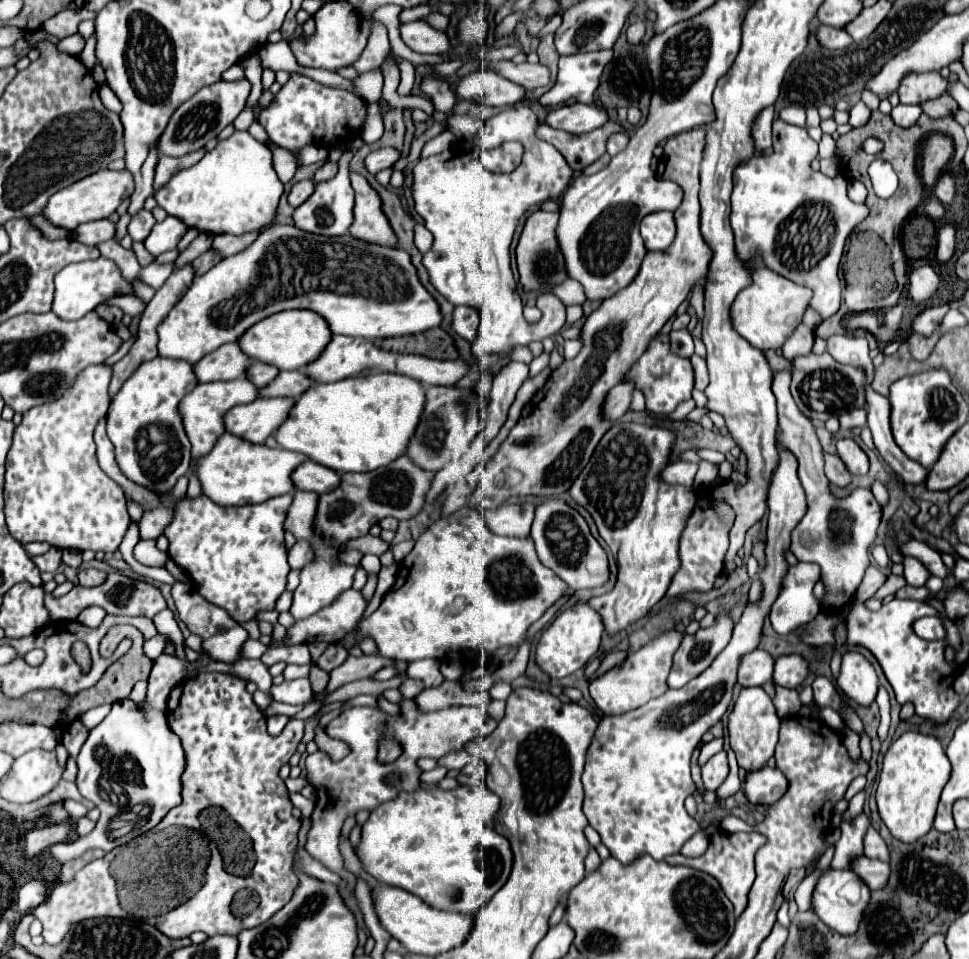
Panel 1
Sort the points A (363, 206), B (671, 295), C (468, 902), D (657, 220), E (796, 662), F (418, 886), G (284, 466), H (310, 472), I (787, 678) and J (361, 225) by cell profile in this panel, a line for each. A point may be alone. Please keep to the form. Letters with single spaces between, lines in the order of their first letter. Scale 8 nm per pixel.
A J
B
C F
D
E I
G
H

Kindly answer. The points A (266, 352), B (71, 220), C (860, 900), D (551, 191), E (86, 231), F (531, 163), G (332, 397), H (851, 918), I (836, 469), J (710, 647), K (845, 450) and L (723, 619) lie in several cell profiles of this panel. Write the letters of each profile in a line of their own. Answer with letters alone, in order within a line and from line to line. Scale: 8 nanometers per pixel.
A
B
C H
D F
E
G
I
J L
K

